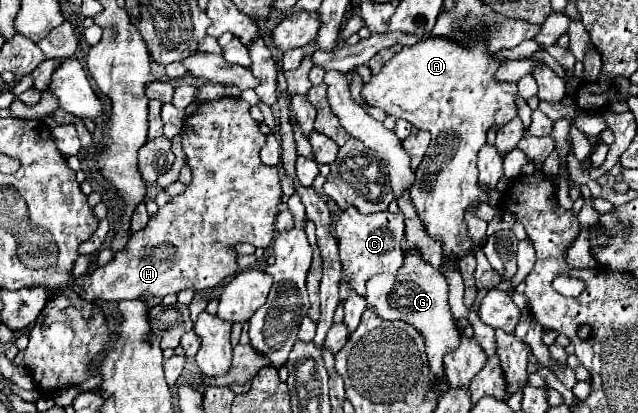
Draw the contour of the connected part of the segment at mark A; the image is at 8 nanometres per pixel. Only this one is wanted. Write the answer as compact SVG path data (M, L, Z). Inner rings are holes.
M427 37L411 47L403 47L393 59L385 63L381 73L373 75L373 79L363 87L363 99L369 105L377 105L385 113L407 119L413 127L431 133L435 153L427 153L417 167L417 179L411 187L411 199L427 231L433 237L441 239L441 243L445 245L445 255L455 253L457 257L463 257L471 251L469 237L465 235L463 213L471 203L483 199L485 195L479 189L477 181L477 153L485 145L485 133L491 127L501 127L517 117L517 85L495 79L495 71L505 61L509 59L497 59L495 53L487 53L485 41L477 45L465 45L449 37Z

